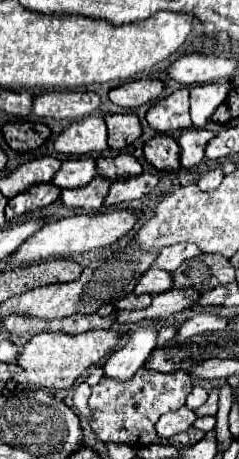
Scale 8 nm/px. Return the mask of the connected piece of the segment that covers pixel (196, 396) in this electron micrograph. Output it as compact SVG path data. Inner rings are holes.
M195 386L193 392L191 392L189 398L187 398L187 408L189 408L189 410L197 410L201 404L205 404L205 400L207 400L207 392L205 392L205 388Z

